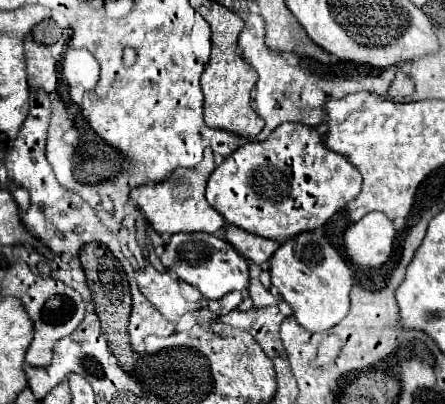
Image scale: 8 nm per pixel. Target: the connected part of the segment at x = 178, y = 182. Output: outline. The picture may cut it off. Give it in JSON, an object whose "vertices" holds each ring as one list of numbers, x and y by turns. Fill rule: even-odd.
{"vertices":[[205,149,203,161,197,167,191,169,175,169,169,179,155,183,155,185,143,185,131,191,131,199,137,203,137,207,143,211,145,219,157,231,159,235,163,233,195,233,195,231,205,231,205,233,217,233,223,227,223,217,207,203,205,199,205,185,209,175,215,169,213,161,213,151]]}

